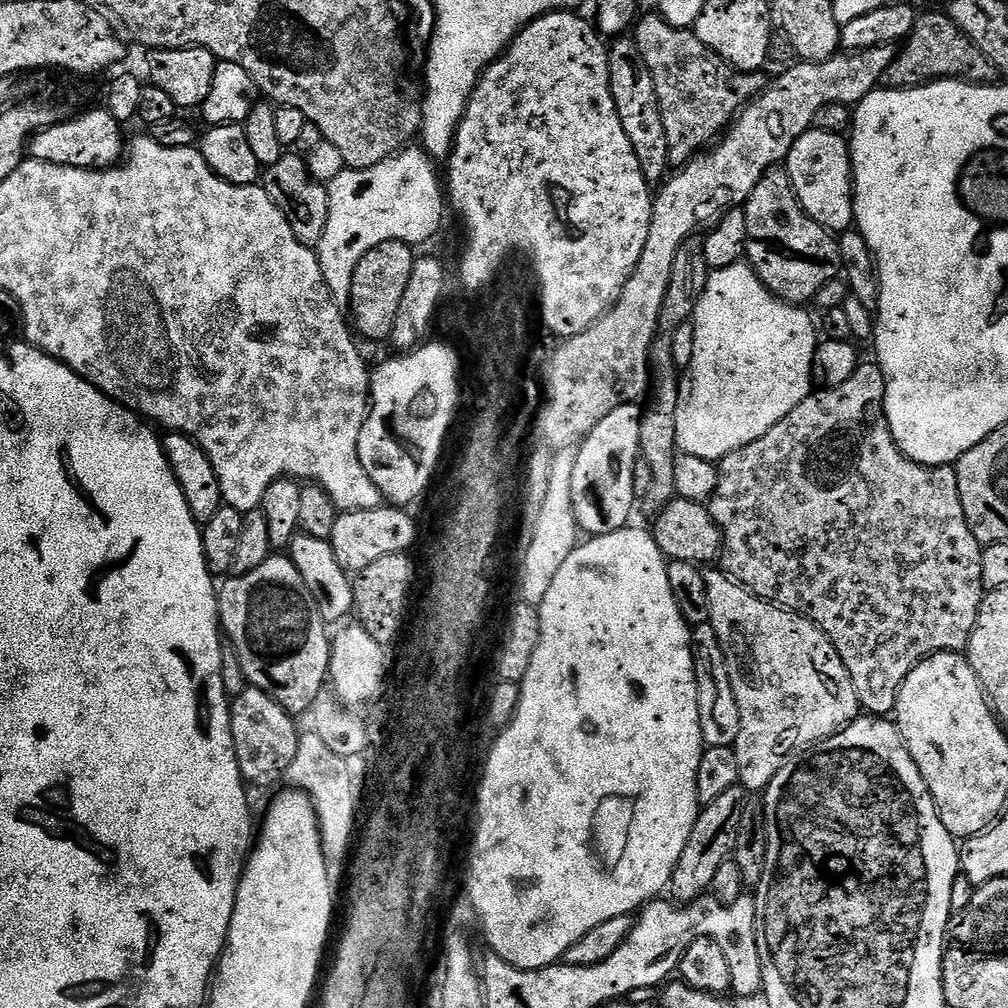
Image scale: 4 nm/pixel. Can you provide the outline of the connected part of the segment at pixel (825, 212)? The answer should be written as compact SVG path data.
M809 128L798 142L794 142L786 167L802 210L806 210L818 226L833 234L847 232L853 227L852 154L849 141L843 135Z

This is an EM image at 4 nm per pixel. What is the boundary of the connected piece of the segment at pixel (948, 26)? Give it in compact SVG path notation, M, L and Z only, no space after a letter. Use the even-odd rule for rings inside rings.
M940 11L928 12L925 16L924 13L917 15L916 25L897 51L894 62L890 62L890 67L886 69L883 83L890 88L916 88L919 84L931 84L934 80L967 80L970 84L991 84L997 76L996 68L988 61L986 54L982 54L982 50L978 50L978 46L974 46L974 42L970 42L970 38L958 30L956 23Z

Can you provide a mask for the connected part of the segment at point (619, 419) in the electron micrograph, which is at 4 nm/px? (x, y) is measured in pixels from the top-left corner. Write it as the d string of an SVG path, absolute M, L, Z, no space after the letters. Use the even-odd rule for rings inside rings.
M636 402L619 404L594 430L582 441L576 453L574 474L570 478L570 494L574 502L574 518L577 529L589 537L605 536L625 527L632 516L632 507L637 507L638 497L634 490L634 466L641 459L640 455L640 422L642 419L641 405Z

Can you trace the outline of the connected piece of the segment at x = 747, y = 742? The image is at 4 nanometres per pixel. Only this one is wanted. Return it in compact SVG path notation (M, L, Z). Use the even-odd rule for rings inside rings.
M723 570L711 571L704 572L706 586L710 594L710 623L714 626L714 634L718 634L718 642L724 651L726 666L730 674L730 686L734 686L734 702L738 702L738 718L742 718L738 729L738 738L734 745L738 754L739 787L745 788L750 794L760 794L768 789L770 782L778 774L778 770L782 770L782 766L786 766L786 762L791 760L793 756L805 748L811 748L814 744L821 744L823 740L838 734L847 724L851 724L853 720L857 719L862 712L860 699L856 693L852 675L846 670L838 650L818 625L813 624L804 616L799 616L797 612L789 612L788 609L781 608L779 604L770 604L767 600L763 600L761 596L754 595L747 588L741 586L737 580L733 580L727 572Z

